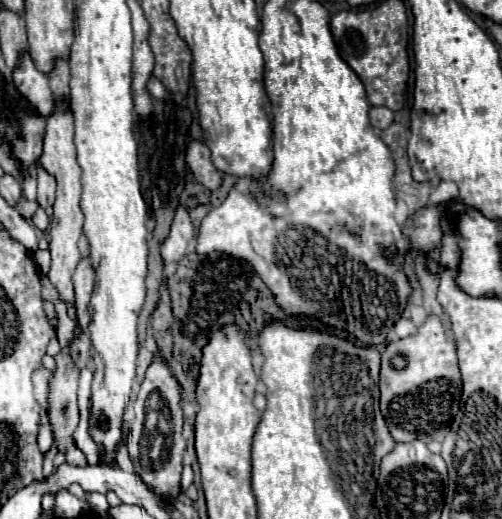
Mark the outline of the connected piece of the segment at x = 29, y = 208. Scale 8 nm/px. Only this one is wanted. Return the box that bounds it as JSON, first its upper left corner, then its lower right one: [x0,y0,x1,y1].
[16,195,38,219]

